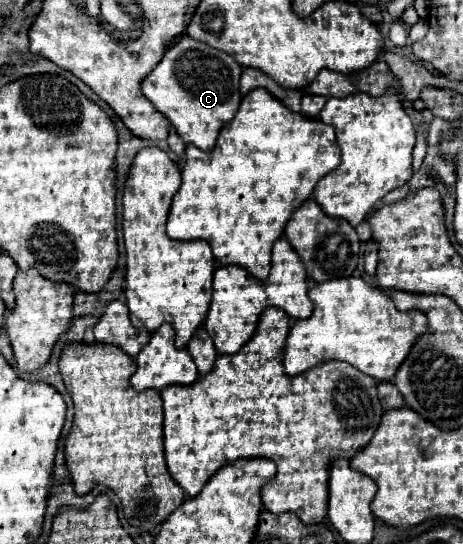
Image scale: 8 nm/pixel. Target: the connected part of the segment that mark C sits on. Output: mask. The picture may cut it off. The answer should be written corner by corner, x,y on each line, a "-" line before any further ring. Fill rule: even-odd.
182,36
172,48
168,48
162,62
142,82
142,92
152,106
170,120
186,144
212,150
220,128
232,120
242,102
240,64
228,52
210,48
190,36

